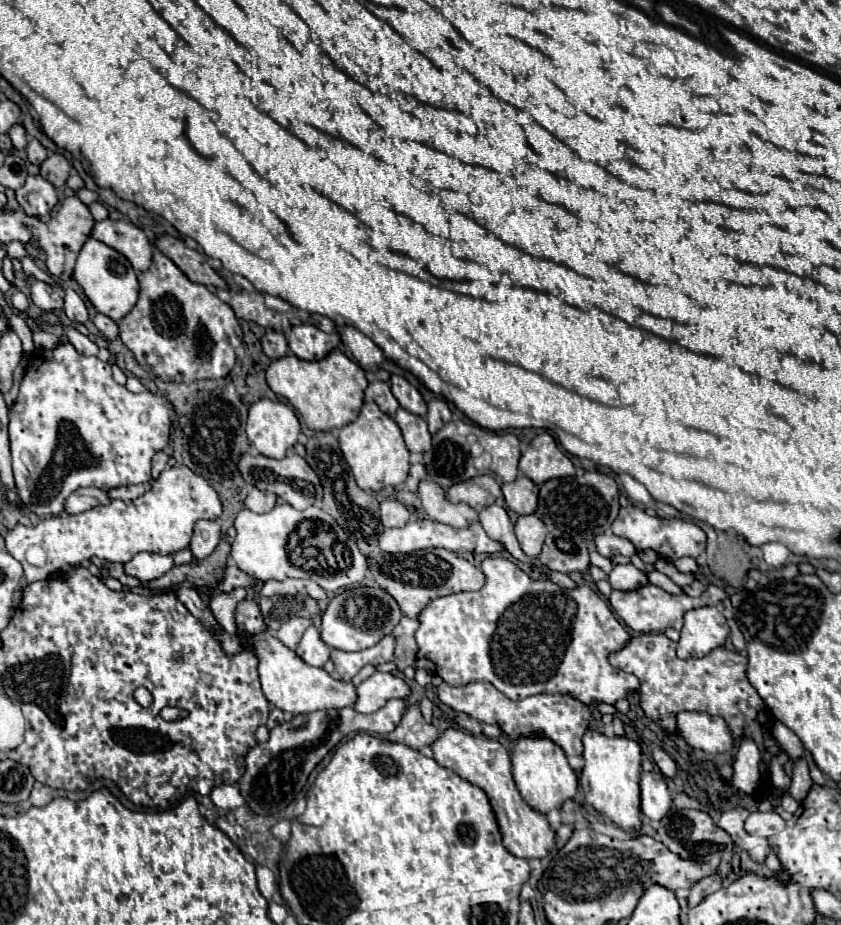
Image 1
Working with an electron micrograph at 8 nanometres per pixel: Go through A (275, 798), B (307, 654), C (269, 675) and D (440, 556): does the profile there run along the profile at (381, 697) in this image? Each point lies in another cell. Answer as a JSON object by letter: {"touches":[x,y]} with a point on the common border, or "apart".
{"A":{"touches":[377,709]},"B":"apart","C":{"touches":[357,697]},"D":"apart"}

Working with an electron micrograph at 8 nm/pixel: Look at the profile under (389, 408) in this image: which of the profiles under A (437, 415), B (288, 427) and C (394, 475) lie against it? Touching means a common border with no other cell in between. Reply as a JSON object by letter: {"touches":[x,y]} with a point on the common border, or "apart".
{"A":"apart","B":"apart","C":{"touches":[380,408]}}

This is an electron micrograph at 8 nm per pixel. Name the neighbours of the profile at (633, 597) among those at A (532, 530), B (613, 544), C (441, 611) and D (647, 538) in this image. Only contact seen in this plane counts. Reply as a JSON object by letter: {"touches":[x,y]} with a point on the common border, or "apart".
{"A":"apart","B":"apart","C":{"touches":[617,616]},"D":"apart"}

